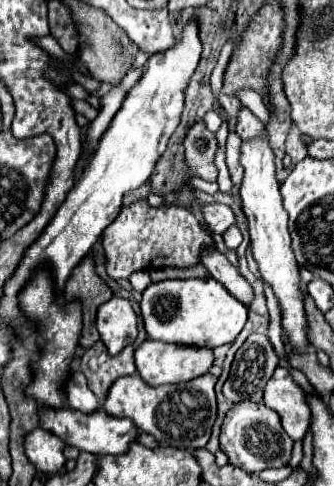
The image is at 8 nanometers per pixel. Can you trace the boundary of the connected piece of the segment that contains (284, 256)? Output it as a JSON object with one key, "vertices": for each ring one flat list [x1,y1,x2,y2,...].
{"vertices":[[254,139,242,143,242,165,244,165,244,179,240,187,244,213,248,215,248,227,252,237,252,257,258,263,258,271,262,279,274,289,274,295,282,309,282,331,288,337,288,351,308,353,308,321,304,311,304,297,306,291,300,287,300,271,290,247,290,233,288,233,288,213,282,207,280,185,274,175,274,153,270,149,268,139]]}

